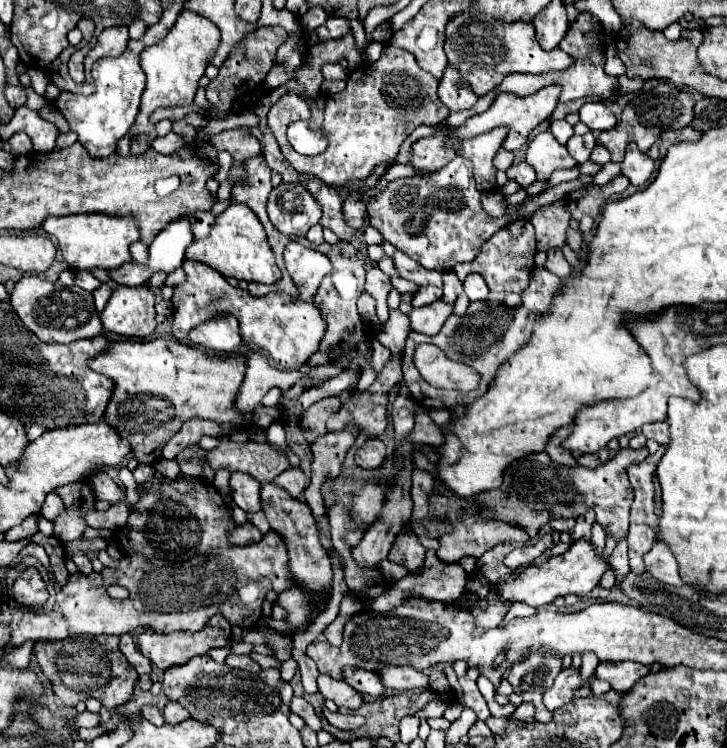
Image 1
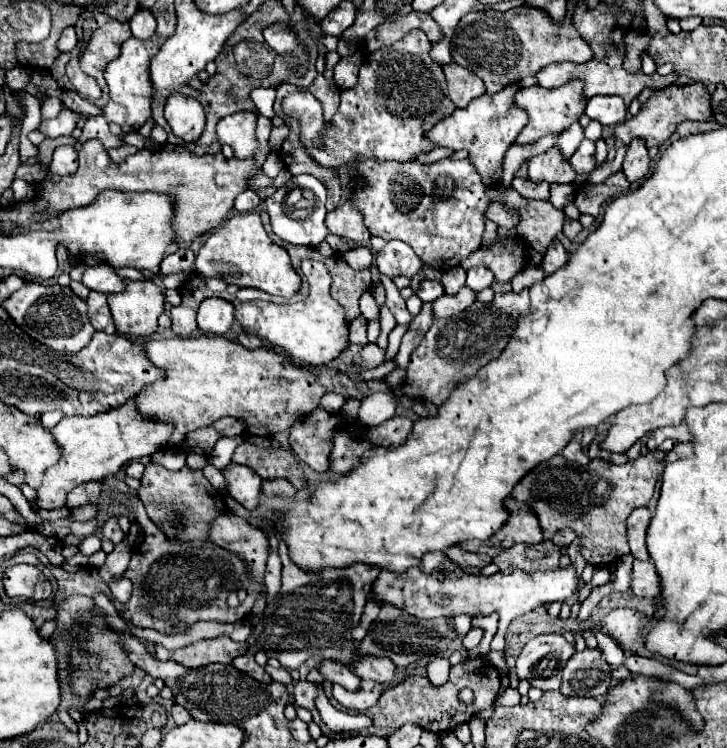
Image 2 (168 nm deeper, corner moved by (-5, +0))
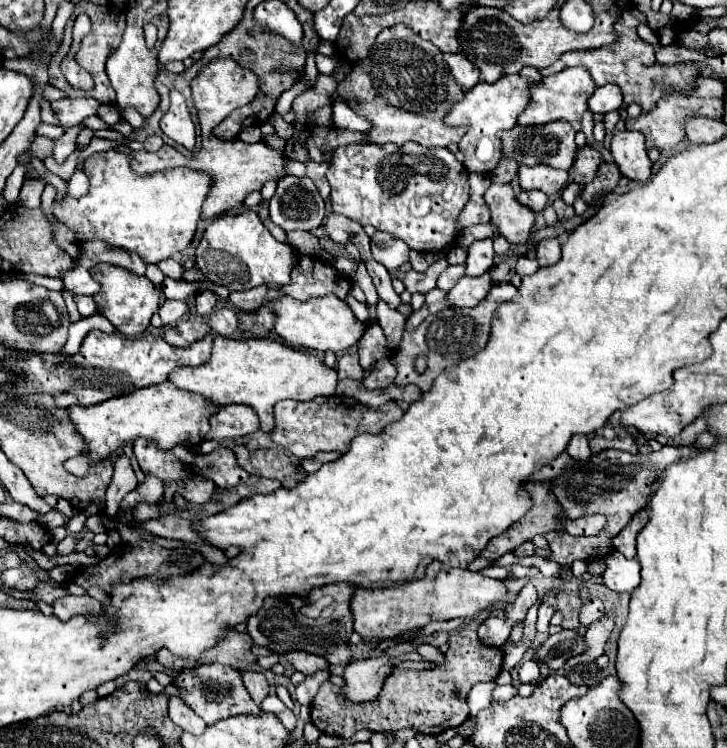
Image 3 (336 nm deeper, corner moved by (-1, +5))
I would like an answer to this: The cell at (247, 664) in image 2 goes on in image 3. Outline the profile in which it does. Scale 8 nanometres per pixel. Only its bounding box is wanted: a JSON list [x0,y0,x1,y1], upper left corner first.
[243,671,269,705]

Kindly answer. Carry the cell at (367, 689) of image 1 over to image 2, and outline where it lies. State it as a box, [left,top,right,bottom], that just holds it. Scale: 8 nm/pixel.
[319,660,361,692]

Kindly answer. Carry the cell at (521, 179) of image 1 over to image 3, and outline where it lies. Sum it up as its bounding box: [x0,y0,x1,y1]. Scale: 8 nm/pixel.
[519,191,547,213]

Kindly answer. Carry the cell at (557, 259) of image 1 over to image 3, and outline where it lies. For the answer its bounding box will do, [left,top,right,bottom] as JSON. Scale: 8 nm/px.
[537,239,561,267]

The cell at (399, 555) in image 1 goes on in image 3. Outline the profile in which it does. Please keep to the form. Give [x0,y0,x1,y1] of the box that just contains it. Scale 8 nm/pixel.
[351,561,505,645]

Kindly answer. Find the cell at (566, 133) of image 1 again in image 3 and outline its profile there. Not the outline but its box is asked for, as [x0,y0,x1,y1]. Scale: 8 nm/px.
[499,121,575,169]

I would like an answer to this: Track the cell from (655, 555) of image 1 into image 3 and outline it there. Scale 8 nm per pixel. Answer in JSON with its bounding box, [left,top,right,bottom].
[603,551,641,593]

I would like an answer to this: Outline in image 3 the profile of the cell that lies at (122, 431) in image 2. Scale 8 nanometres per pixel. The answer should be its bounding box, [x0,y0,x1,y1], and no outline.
[65,381,221,475]

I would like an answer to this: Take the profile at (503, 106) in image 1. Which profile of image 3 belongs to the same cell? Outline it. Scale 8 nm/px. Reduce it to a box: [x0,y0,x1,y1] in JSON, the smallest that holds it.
[519,67,597,131]

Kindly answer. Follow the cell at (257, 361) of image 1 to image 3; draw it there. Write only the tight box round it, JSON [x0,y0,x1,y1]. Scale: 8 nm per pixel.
[209,307,239,335]

